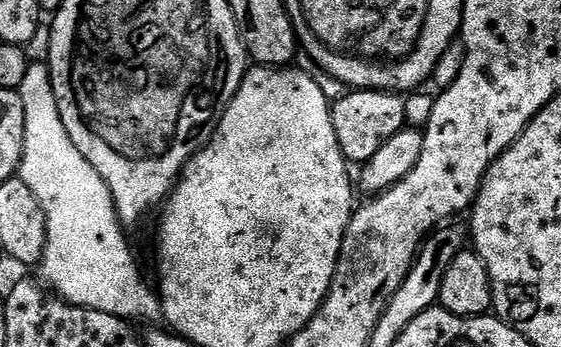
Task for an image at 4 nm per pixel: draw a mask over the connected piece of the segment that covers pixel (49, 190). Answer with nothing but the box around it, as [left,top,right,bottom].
[16,63,161,323]

